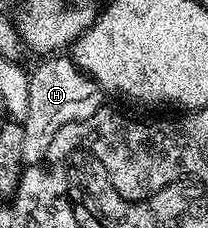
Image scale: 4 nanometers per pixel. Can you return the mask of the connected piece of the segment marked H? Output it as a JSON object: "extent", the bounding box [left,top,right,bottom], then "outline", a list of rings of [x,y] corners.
{"extent":[22,55,103,165],"outline":[[[54,55],[38,70],[30,73],[28,87],[28,119],[22,122],[24,127],[24,162],[26,165],[37,165],[44,159],[56,131],[73,121],[83,121],[91,117],[97,109],[103,108],[103,90],[78,64],[66,55]]]}

